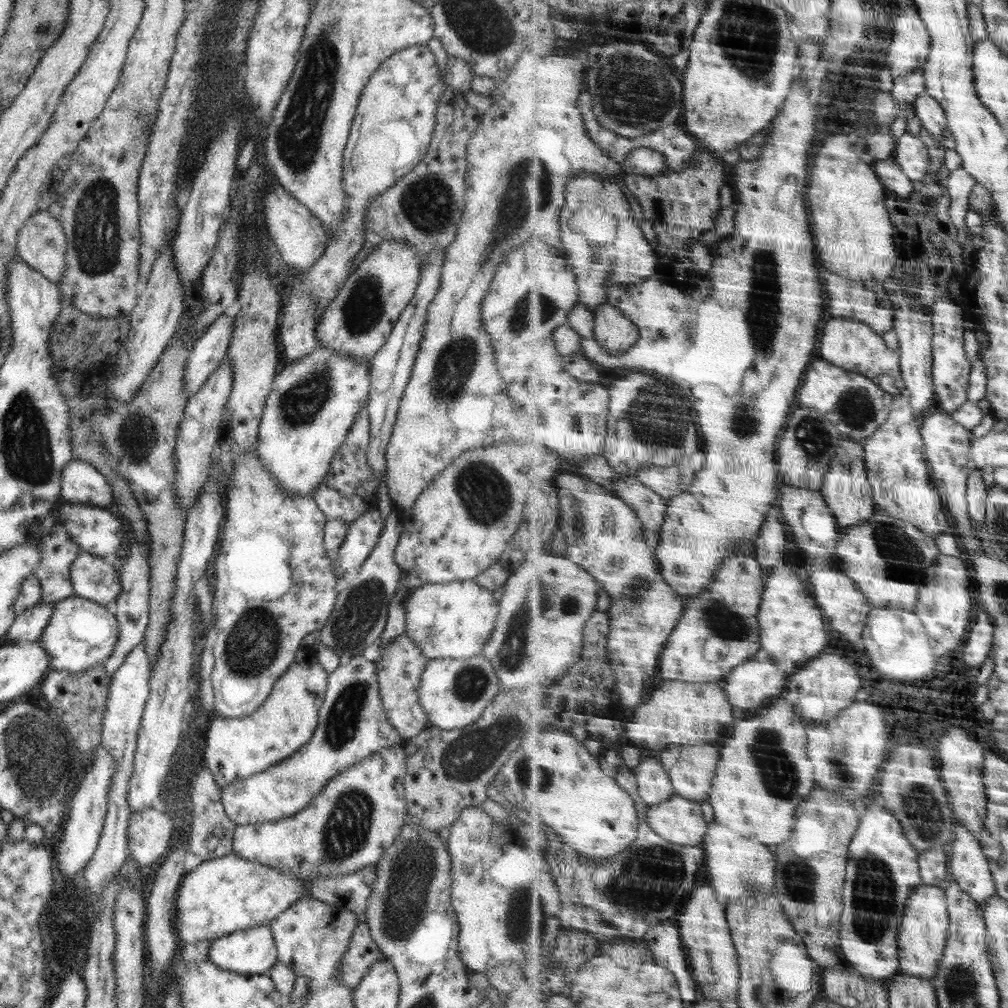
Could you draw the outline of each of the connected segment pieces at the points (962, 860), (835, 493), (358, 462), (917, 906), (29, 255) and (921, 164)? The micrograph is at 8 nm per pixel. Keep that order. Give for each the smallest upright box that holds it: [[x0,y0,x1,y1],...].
[[952,825,999,908],[820,439,876,527],[311,405,379,523],[899,885,951,982],[17,211,67,285],[896,132,931,180]]

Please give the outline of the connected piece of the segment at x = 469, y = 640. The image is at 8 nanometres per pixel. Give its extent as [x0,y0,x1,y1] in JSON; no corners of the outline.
[404,580,498,658]

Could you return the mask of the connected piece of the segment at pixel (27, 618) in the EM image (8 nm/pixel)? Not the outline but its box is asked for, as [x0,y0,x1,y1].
[5,603,55,643]

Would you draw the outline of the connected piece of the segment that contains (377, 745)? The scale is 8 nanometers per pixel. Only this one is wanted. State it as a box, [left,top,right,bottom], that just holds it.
[221,651,402,825]

